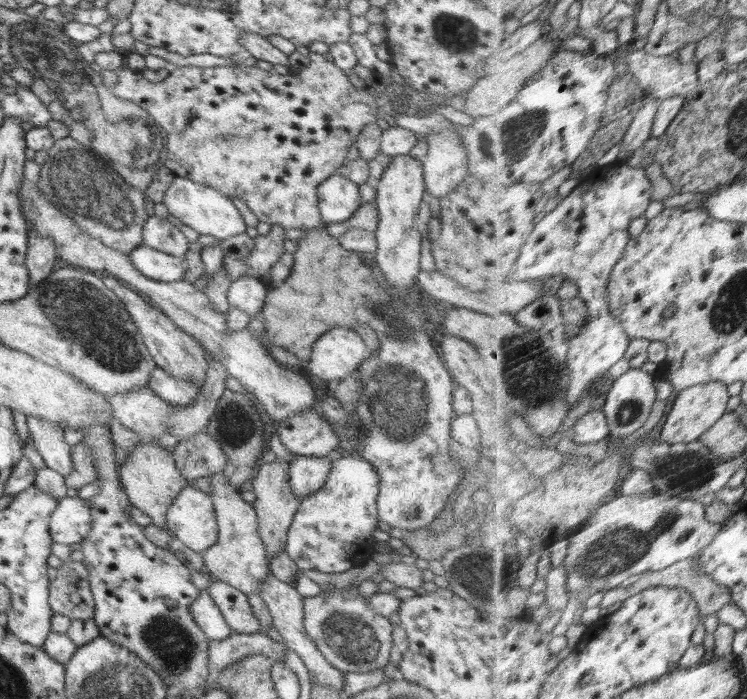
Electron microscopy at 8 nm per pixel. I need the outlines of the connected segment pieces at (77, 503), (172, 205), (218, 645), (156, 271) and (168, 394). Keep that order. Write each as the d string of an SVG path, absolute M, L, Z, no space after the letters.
M66 496L58 501L58 507L48 521L51 542L68 546L81 543L88 535L90 525L90 500Z
M175 176L166 188L163 200L168 213L174 218L178 218L186 226L190 226L192 230L199 232L199 234L208 234L208 236L214 236L223 241L246 232L247 226L244 224L244 218L234 207L231 198L220 194L212 186Z
M233 631L226 640L208 640L208 669L218 672L246 655L264 655L276 662L284 662L286 645L276 641L266 632L242 634Z
M144 244L136 247L129 255L130 264L138 270L144 278L160 282L176 282L184 280L186 264L183 257L154 250Z
M158 365L150 371L148 384L152 392L158 395L158 398L169 403L170 407L178 409L196 403L198 395L202 391L200 385L196 385L194 381L178 379L178 377L166 373Z

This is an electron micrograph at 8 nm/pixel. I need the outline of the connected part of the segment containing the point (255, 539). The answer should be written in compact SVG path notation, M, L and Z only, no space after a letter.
M212 474L208 478L218 532L215 544L201 555L204 564L212 578L224 581L246 595L258 594L258 585L272 572L259 536L257 514L253 505L242 499L239 489L231 485L223 474Z

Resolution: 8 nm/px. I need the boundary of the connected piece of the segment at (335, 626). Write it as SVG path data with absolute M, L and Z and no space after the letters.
M349 586L342 592L323 591L317 596L302 598L303 625L322 656L336 670L370 672L383 668L390 662L392 630L394 626L382 614L370 608L368 598L358 592L358 586Z

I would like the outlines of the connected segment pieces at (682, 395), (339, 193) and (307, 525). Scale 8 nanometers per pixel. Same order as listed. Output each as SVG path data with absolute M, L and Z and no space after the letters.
M726 382L704 383L681 391L675 399L672 412L667 418L658 442L676 445L702 440L703 435L726 415L728 402L730 402L730 393Z
M332 175L318 185L318 209L324 224L346 222L362 205L359 184L342 175Z
M345 454L339 460L330 464L330 473L320 490L305 496L300 500L299 510L287 532L286 555L296 563L300 573L304 570L318 570L318 572L345 572L354 566L360 566L368 561L374 552L376 541L372 534L380 518L376 508L379 479L373 467L360 457Z

